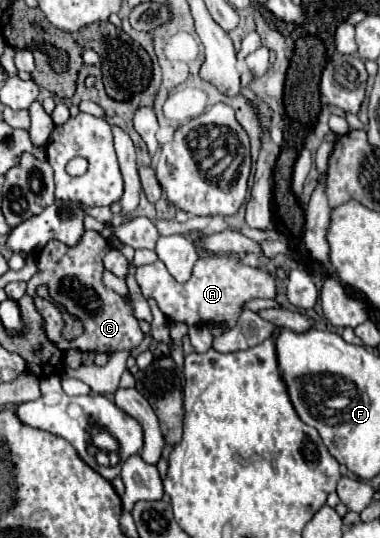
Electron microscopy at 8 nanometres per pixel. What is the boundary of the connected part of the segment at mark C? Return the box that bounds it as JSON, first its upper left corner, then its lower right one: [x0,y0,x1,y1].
[27,231,143,351]

